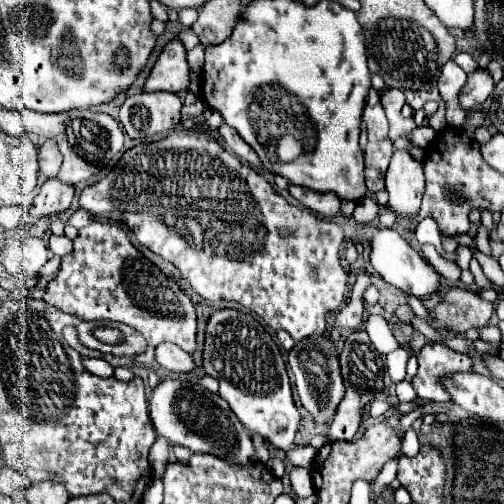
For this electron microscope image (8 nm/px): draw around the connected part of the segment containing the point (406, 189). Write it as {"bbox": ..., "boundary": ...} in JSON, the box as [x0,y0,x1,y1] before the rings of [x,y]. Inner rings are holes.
{"bbox":[386,150,424,218],"boundary":[[[396,150],[386,172],[386,190],[390,194],[390,210],[402,218],[418,216],[424,192],[422,166],[404,150]]]}

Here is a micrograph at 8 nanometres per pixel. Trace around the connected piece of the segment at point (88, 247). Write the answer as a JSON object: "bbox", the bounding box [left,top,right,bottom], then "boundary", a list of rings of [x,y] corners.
{"bbox":[44,220,196,368],"boundary":[[[92,220],[80,230],[72,254],[62,258],[58,276],[48,282],[44,300],[46,304],[82,320],[122,322],[138,330],[148,342],[146,352],[138,356],[104,354],[102,358],[114,368],[130,364],[152,366],[154,348],[162,342],[178,344],[186,352],[194,352],[196,348],[196,312],[192,300],[174,280],[148,262],[116,224]]]}

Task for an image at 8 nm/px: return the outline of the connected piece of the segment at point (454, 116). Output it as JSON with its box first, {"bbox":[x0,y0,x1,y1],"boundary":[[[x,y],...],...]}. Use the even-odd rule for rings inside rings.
{"bbox":[438,59,468,126],"boundary":[[[452,59],[442,66],[440,78],[438,78],[438,90],[442,100],[446,102],[446,122],[450,126],[456,126],[460,118],[468,118],[468,112],[458,106],[458,94],[466,84],[466,80],[468,80],[468,74]]]}

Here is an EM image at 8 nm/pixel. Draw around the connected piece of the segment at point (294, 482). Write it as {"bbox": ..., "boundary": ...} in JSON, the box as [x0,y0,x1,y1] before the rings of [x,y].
{"bbox":[289,468,314,498],"boundary":[[[294,468],[294,472],[289,472],[289,480],[292,489],[298,496],[306,498],[314,494],[314,482],[312,482],[312,470],[309,468]]]}

